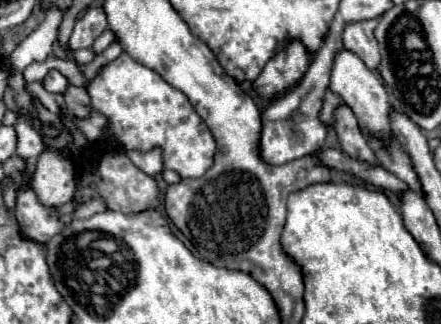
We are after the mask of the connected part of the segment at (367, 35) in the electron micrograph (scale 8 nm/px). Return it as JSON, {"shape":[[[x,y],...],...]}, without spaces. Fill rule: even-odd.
{"shape":[[[377,20],[351,22],[351,24],[345,24],[343,36],[341,36],[345,48],[355,52],[367,64],[367,68],[371,68],[371,70],[375,70],[381,62],[379,44],[373,36],[375,26],[377,26]]]}

